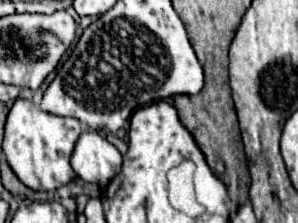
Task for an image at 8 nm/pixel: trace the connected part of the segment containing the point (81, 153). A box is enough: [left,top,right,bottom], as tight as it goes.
[70,131,122,187]

